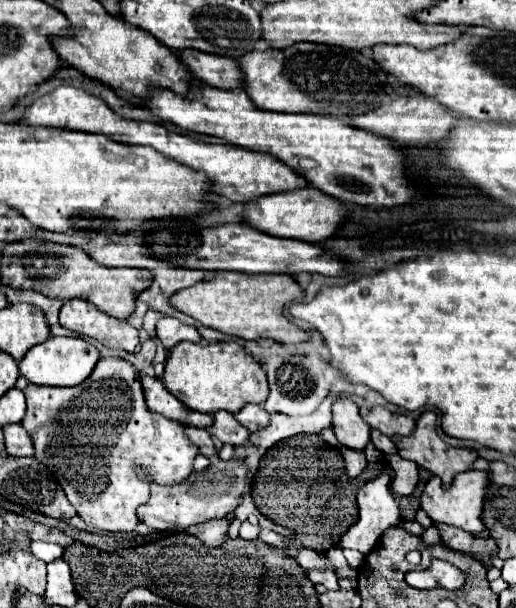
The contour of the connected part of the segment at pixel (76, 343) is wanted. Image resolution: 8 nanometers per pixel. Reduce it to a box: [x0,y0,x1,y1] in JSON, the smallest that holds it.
[20,336,100,386]

